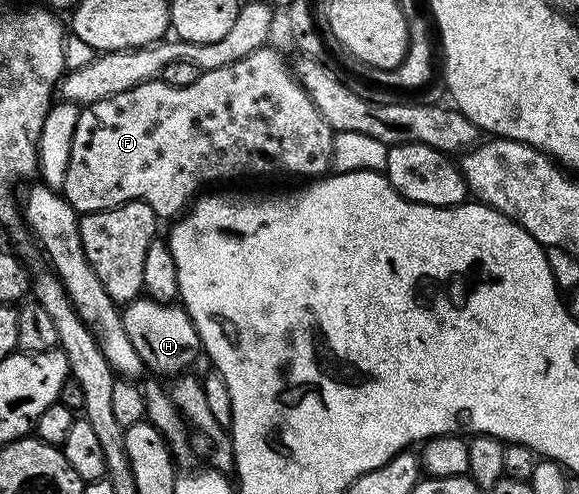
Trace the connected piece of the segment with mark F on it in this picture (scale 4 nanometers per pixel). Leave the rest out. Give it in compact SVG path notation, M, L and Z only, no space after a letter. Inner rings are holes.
M267 45L248 53L246 57L240 57L240 61L232 61L232 65L201 72L196 82L187 87L173 87L161 81L141 83L124 93L116 93L114 97L108 97L104 101L83 106L78 112L76 133L72 133L68 173L64 173L64 185L60 191L79 213L107 211L109 207L119 207L120 204L130 203L133 199L142 199L148 205L152 205L159 220L174 221L194 202L199 192L205 188L202 187L205 183L214 183L217 179L238 179L241 175L274 175L277 171L283 171L286 175L325 176L332 167L332 145L335 134L328 121L324 121L320 109L316 109L312 97L308 97L308 93L288 66L288 59L286 63L285 57L273 45Z

